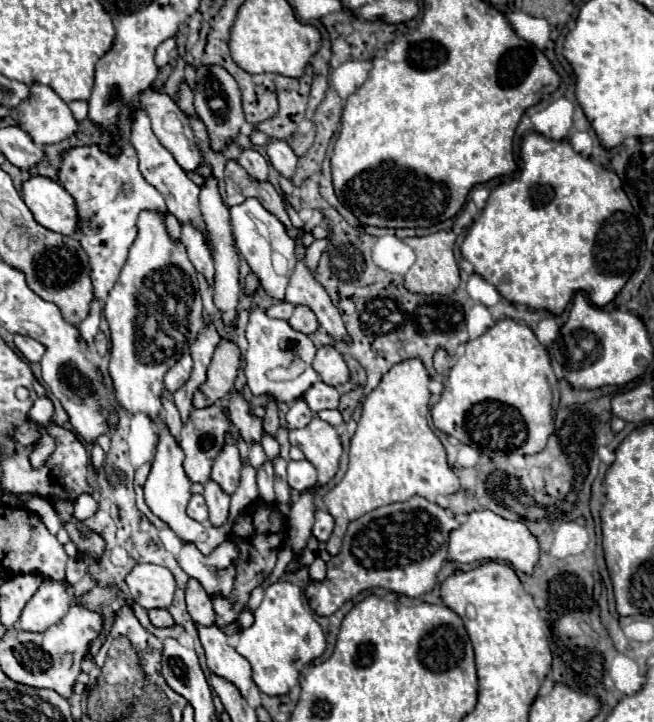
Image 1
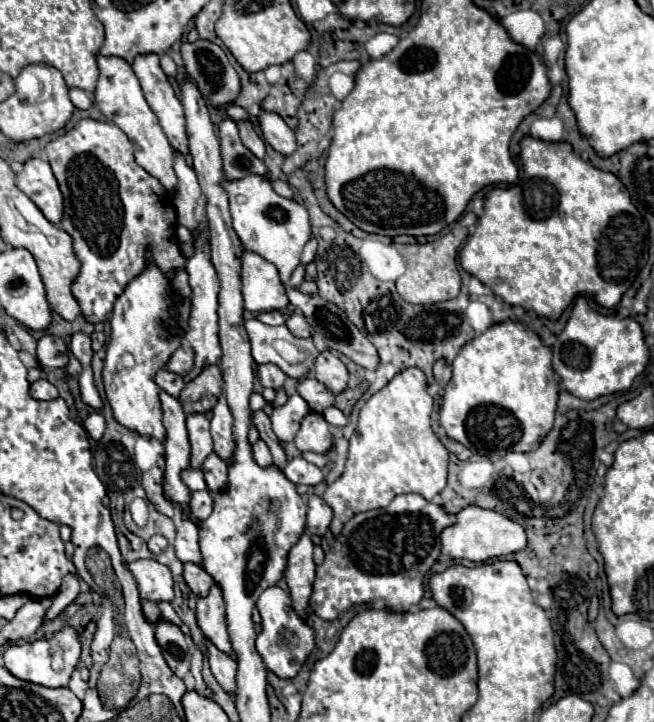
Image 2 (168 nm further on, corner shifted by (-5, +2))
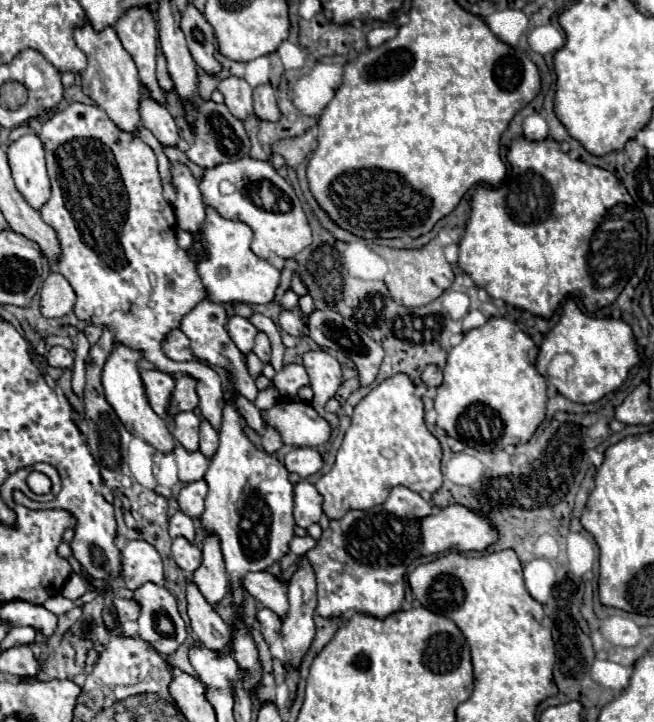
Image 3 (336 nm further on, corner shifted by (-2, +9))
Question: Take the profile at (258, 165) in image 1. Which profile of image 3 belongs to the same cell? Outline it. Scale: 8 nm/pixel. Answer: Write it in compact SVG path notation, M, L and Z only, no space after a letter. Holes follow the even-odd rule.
M228 77L220 81L220 93L224 95L224 103L228 111L240 121L252 115L252 87L238 77Z

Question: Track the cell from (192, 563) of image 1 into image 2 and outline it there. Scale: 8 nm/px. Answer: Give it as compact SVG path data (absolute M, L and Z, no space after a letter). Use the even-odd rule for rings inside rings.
M183 520L183 524L177 528L177 538L175 538L175 554L181 562L199 562L201 566L201 552L197 544L197 524L191 520Z

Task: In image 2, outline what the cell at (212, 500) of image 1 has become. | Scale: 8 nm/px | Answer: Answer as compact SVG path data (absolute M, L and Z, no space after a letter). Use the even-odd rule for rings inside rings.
M211 452L205 462L203 462L203 474L205 474L205 482L207 482L207 488L211 492L215 490L223 490L227 486L227 462L217 456L215 452Z

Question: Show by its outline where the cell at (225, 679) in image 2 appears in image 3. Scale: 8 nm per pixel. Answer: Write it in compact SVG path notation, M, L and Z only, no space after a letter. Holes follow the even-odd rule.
M188 577L188 617L198 641L204 643L204 647L208 647L210 651L220 651L220 647L228 643L230 625L224 623L220 615L206 603L206 599L200 595L190 577Z

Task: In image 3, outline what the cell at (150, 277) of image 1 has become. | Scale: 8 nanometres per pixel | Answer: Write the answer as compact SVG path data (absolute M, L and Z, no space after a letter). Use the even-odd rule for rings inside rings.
M116 343L110 357L106 359L106 365L102 371L102 387L104 387L108 403L112 405L112 409L116 411L120 421L124 423L124 427L134 437L140 437L140 439L148 441L152 447L156 447L158 451L166 453L166 451L174 449L174 437L172 437L170 427L152 411L152 407L148 403L144 383L140 379L140 367L138 367L140 359L142 359L142 351L122 345L122 343Z

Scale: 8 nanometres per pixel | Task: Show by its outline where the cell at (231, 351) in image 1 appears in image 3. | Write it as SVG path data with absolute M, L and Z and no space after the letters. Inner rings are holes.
M180 375L176 379L174 395L170 399L170 413L174 411L194 411L198 407L198 395L196 395L196 379L190 375Z

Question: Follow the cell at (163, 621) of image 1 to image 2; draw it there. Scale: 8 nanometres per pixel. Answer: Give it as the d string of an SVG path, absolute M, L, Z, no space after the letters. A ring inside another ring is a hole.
M143 602L143 616L149 624L155 624L161 618L161 610L157 608L155 602Z

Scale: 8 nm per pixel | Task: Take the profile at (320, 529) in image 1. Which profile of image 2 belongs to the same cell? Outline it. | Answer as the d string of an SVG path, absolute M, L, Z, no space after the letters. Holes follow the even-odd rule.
M311 494L307 500L307 524L305 524L307 534L323 536L331 524L331 518L333 510L323 502L323 498Z

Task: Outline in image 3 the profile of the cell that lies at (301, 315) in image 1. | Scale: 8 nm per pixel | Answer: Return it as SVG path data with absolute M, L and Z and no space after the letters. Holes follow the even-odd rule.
M282 311L278 325L280 325L282 331L286 331L286 333L290 333L294 337L298 337L302 333L302 327L304 327L304 323L302 323L302 319L300 319L300 315L296 311Z

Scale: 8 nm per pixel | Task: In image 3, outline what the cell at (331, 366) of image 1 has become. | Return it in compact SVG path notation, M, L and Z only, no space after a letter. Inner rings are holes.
M318 349L318 351L308 351L302 357L304 367L308 371L310 377L310 387L314 391L314 401L312 407L330 423L332 429L338 427L338 417L332 413L324 411L324 405L330 397L336 395L338 387L342 385L342 369L340 363L326 351Z

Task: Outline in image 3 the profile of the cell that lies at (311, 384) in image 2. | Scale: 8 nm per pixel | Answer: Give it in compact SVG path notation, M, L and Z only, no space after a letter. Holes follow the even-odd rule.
M286 365L280 373L272 379L274 387L280 391L280 395L296 395L300 387L310 385L310 377L306 375L306 369L302 365Z

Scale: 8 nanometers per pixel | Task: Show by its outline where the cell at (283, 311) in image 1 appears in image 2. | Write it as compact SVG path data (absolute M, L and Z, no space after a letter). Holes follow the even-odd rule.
M273 310L273 312L261 312L261 314L257 314L257 320L263 322L263 324L269 324L269 326L281 326L281 324L285 324L287 316L283 312Z

